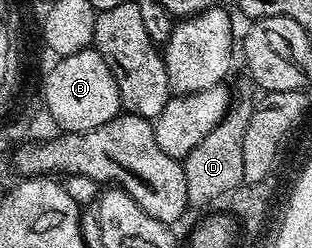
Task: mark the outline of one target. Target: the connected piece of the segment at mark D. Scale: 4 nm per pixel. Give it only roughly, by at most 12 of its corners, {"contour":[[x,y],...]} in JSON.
{"contour":[[254,97],[223,122],[185,156],[190,205],[243,184],[243,134]]}

